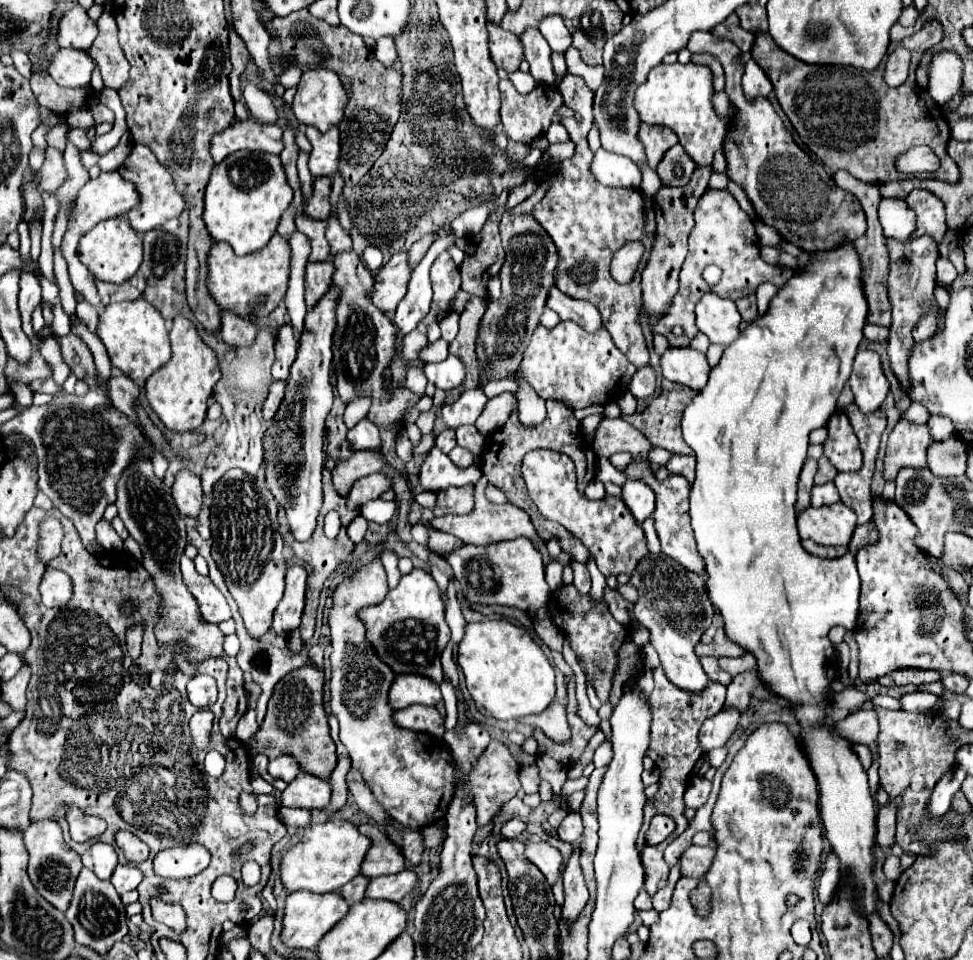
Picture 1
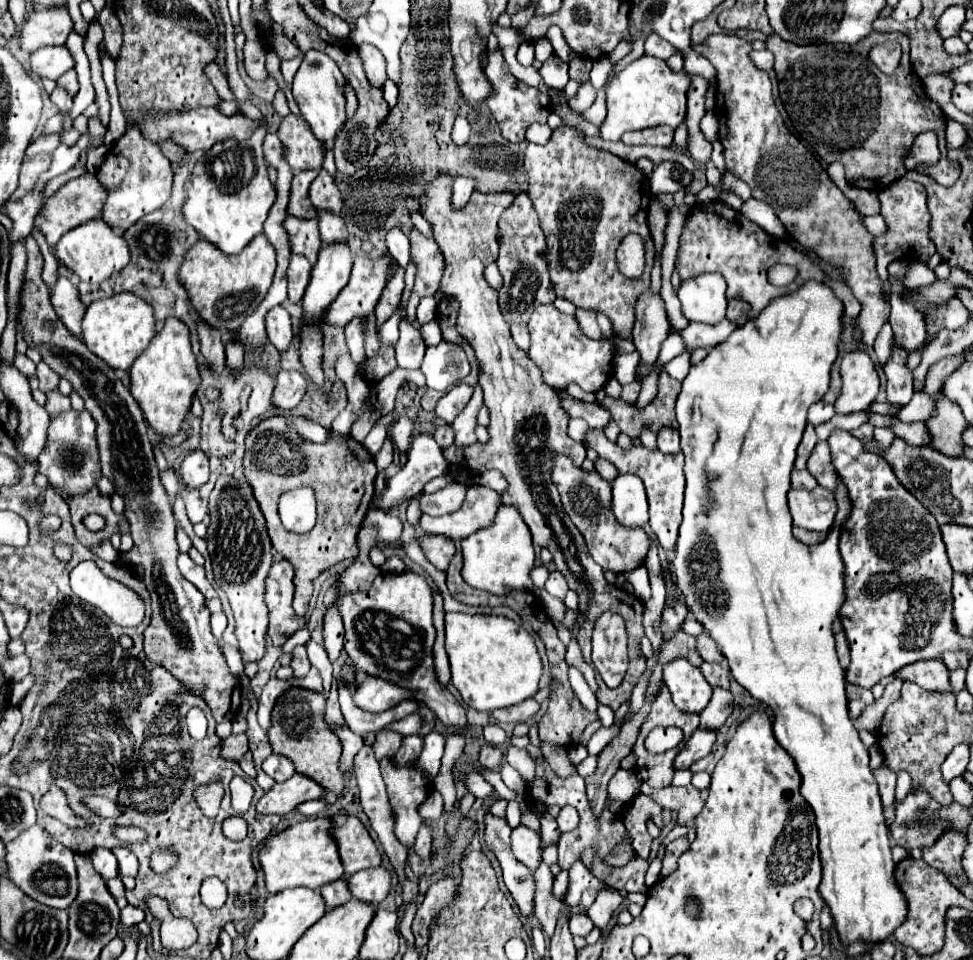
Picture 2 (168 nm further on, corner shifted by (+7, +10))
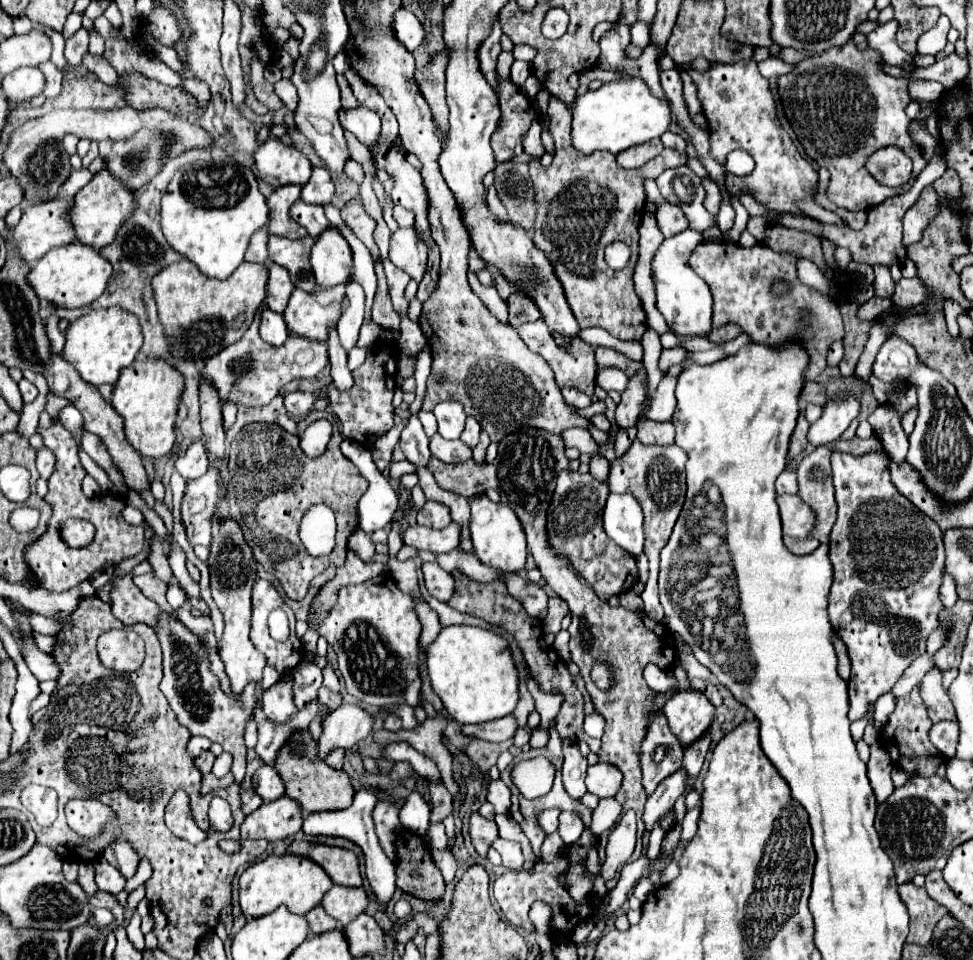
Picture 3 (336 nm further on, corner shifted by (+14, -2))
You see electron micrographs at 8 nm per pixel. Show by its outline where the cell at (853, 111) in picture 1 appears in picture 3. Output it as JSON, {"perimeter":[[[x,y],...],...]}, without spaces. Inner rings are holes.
{"perimeter":[[[850,40],[842,48],[830,48],[814,58],[808,58],[796,68],[780,76],[778,90],[784,104],[784,112],[792,122],[792,128],[802,142],[806,154],[818,164],[828,168],[830,184],[828,198],[846,210],[868,210],[886,198],[908,192],[926,168],[920,148],[908,134],[910,118],[906,120],[906,104],[910,102],[908,80],[892,78],[878,68],[880,56],[874,50],[858,50]],[[884,146],[898,146],[914,162],[912,178],[900,188],[880,186],[866,170],[864,162],[876,150]]]}

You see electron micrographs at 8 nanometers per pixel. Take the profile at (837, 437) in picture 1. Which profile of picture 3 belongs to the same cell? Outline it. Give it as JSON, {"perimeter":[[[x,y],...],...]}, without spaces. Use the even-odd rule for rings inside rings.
{"perimeter":[[[832,452],[838,518],[830,534],[834,584],[830,590],[828,612],[834,632],[844,640],[852,660],[852,676],[848,682],[850,720],[866,718],[868,706],[874,704],[878,696],[892,690],[902,672],[912,664],[912,658],[926,652],[926,638],[938,628],[938,612],[944,608],[938,596],[940,574],[944,574],[942,532],[930,516],[922,514],[922,510],[896,490],[890,482],[888,466],[890,460],[884,452],[868,452],[858,458]]]}

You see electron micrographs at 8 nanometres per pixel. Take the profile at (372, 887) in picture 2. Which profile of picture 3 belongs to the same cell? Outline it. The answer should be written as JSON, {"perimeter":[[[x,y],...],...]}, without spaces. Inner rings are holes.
{"perimeter":[[[332,886],[322,898],[324,912],[342,926],[352,922],[352,918],[356,918],[358,914],[362,914],[366,906],[368,906],[368,896],[364,888]]]}

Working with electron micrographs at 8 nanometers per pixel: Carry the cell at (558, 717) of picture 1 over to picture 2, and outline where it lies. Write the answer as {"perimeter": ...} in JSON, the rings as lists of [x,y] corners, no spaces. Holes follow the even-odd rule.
{"perimeter":[[[533,698],[517,704],[517,706],[511,706],[511,708],[503,708],[503,710],[493,710],[493,718],[497,722],[509,722],[509,724],[519,724],[519,722],[527,722],[531,720],[537,712],[539,712],[541,704]]]}

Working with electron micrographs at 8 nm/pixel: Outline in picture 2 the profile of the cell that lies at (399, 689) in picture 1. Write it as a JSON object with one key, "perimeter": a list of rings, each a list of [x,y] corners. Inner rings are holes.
{"perimeter":[[[375,676],[363,678],[353,692],[355,704],[369,712],[383,712],[409,698],[415,698],[415,690],[397,686],[393,682],[387,682]]]}

